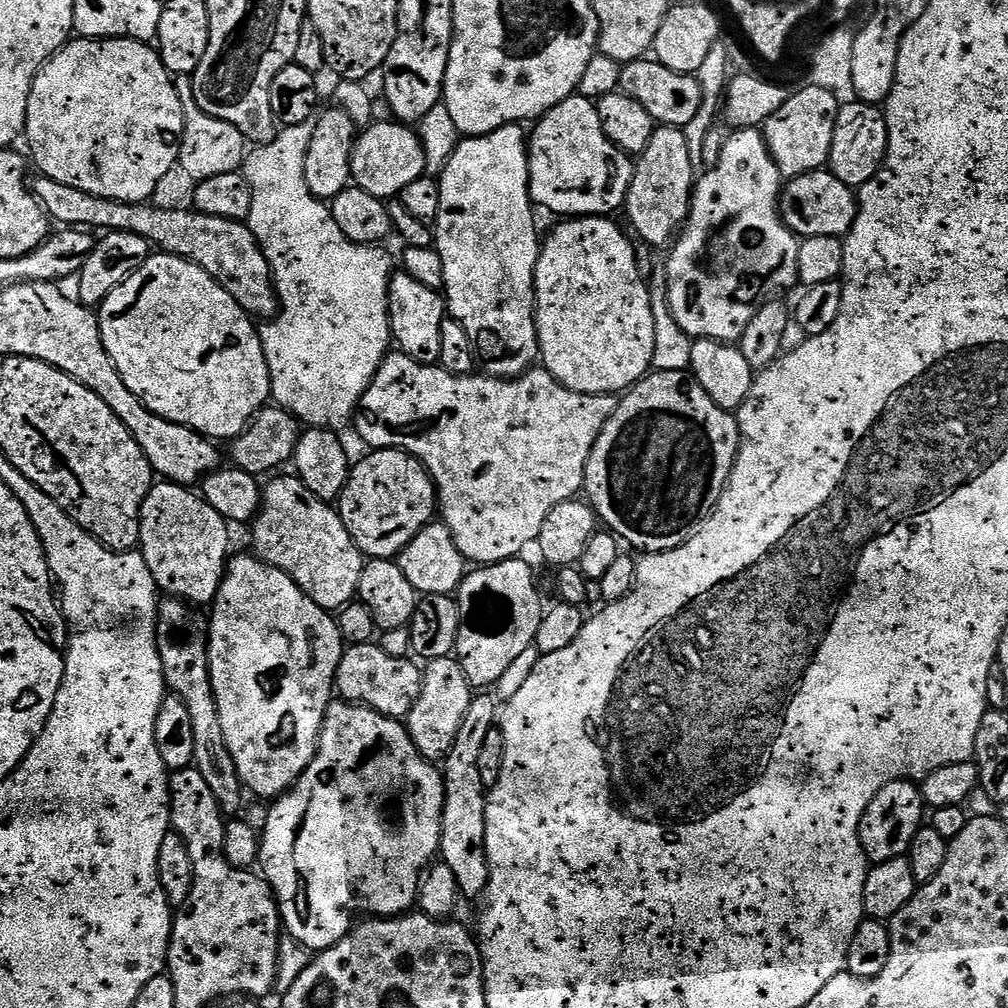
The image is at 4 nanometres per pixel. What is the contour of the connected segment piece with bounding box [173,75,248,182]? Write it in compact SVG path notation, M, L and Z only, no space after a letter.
M175 75L173 80L182 100L185 121L178 164L197 182L216 174L239 171L248 152L248 144L241 131L228 122L222 122L221 119L206 114L198 106L194 98L192 75Z

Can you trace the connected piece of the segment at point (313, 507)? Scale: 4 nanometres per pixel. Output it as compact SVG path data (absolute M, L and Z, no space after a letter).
M279 476L272 478L277 480L270 481L263 489L260 511L256 513L255 521L251 525L255 555L286 573L320 608L339 610L345 604L353 603L360 590L360 579L366 563L364 553L356 545L354 538L350 538L339 511L329 501L318 499L302 483L299 476Z

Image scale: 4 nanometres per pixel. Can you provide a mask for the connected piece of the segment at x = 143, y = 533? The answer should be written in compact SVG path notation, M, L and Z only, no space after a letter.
M153 483L140 511L138 551L146 558L146 566L150 566L161 593L193 606L208 606L216 599L230 559L230 525L214 506L205 502L203 495L192 492L195 491L191 487L182 484Z

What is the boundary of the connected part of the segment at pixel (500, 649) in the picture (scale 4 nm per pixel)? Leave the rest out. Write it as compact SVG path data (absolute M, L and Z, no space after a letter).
M524 558L503 560L501 564L480 566L472 571L454 593L460 611L455 655L473 689L488 690L535 645L546 608L540 605L532 568Z

